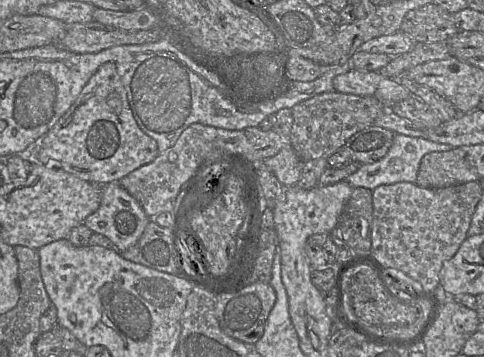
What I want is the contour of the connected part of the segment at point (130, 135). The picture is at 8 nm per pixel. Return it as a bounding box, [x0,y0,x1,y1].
[38,62,158,185]

